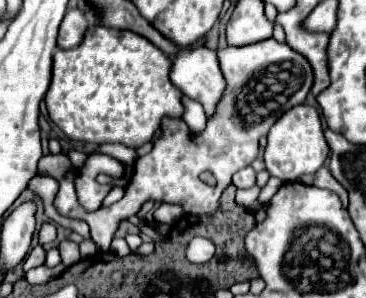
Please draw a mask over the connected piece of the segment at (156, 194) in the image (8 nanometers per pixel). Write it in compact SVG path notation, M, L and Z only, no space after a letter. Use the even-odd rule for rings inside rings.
M274 38L248 46L226 46L224 50L218 50L218 60L228 84L228 92L224 92L216 120L208 120L200 134L192 134L184 120L164 120L162 136L154 142L152 152L136 160L136 168L130 184L126 186L124 198L110 208L100 208L90 214L82 210L73 183L75 170L64 154L48 154L40 160L38 172L54 176L60 182L60 190L54 200L58 212L72 218L84 218L90 226L90 236L100 250L110 248L120 222L136 216L148 200L182 204L186 215L214 216L220 210L220 196L232 182L232 176L244 166L250 166L256 158L260 138L268 134L270 126L284 112L306 100L314 82L310 62L286 42L278 42ZM202 172L212 172L218 184L204 184L200 180Z

